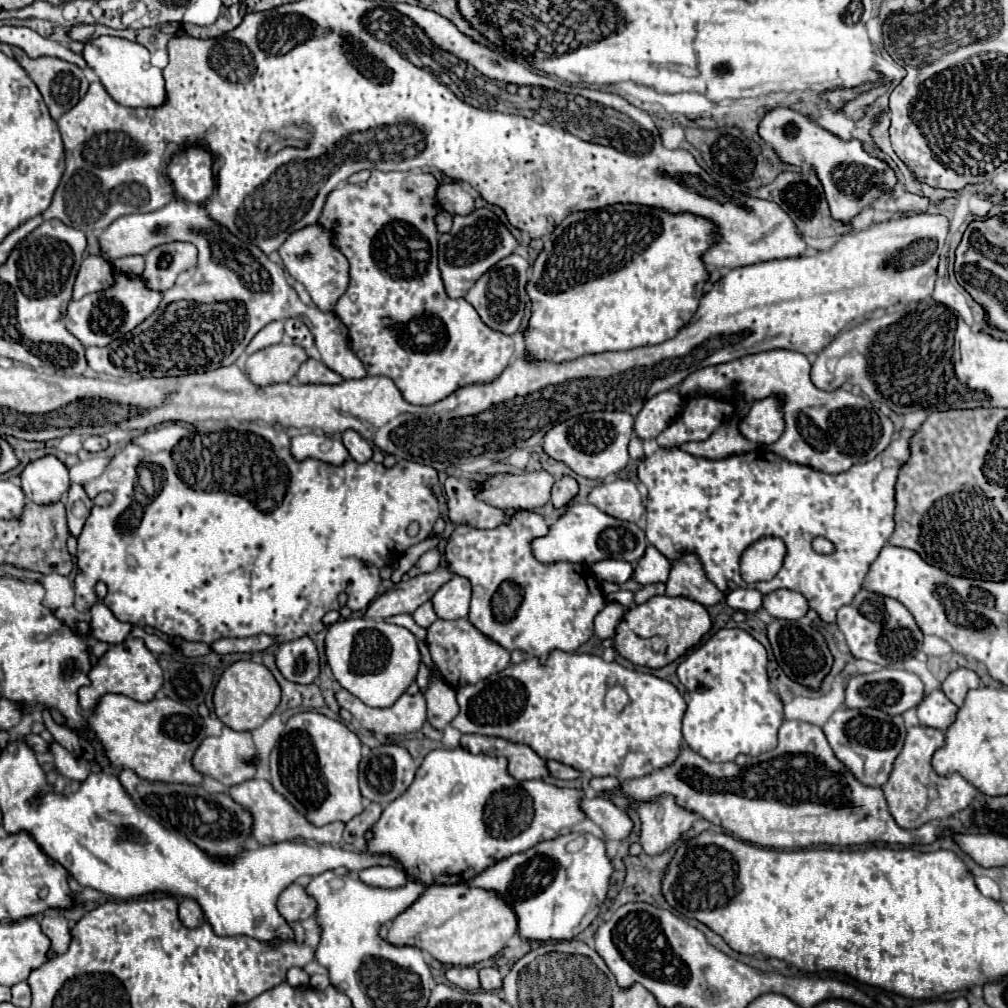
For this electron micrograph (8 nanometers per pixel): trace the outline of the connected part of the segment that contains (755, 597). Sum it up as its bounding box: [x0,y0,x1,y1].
[725,588,763,612]

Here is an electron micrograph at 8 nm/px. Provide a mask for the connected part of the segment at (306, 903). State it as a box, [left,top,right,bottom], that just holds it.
[277,884,315,922]

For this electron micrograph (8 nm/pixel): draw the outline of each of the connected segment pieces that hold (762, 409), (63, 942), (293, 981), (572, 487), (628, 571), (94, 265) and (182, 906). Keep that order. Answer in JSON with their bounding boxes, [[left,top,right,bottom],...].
[[739,400,783,445],[41,916,71,954],[287,968,309,986],[551,476,577,508],[591,560,633,584],[73,256,113,300],[179,898,203,928]]

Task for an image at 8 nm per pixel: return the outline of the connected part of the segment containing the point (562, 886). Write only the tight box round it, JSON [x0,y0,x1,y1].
[469,832,613,940]

